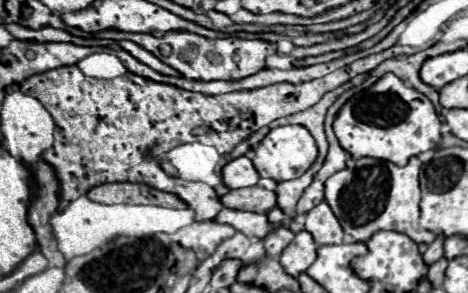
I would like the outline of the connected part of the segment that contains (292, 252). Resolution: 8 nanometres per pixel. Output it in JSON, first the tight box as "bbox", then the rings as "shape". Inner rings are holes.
{"bbox":[279,231,317,277],"shape":[[[301,231],[289,243],[285,253],[281,253],[279,261],[289,275],[297,277],[299,273],[307,271],[315,259],[317,259],[317,245],[313,241],[313,235],[309,231]]]}

